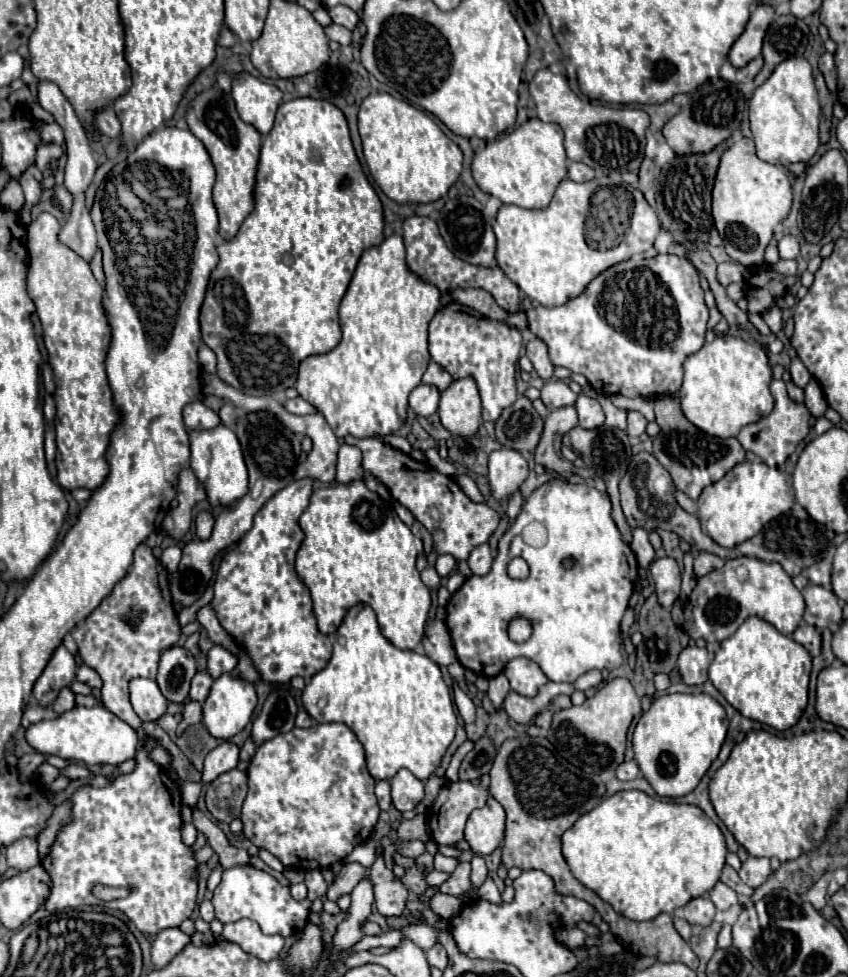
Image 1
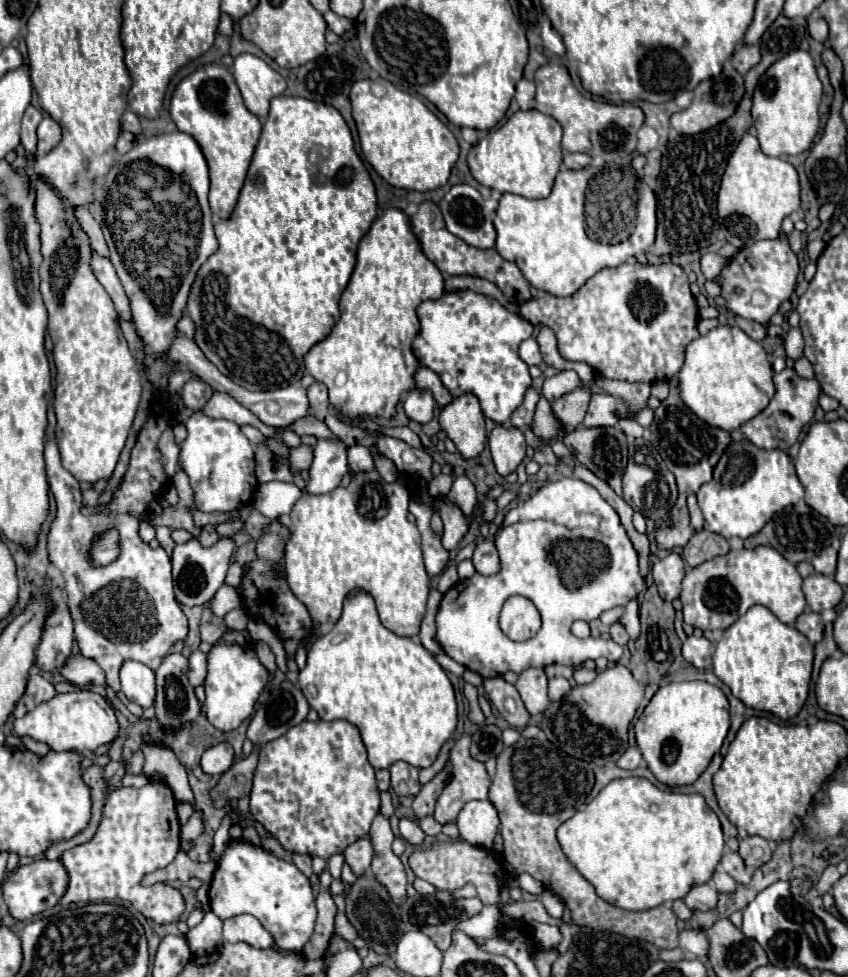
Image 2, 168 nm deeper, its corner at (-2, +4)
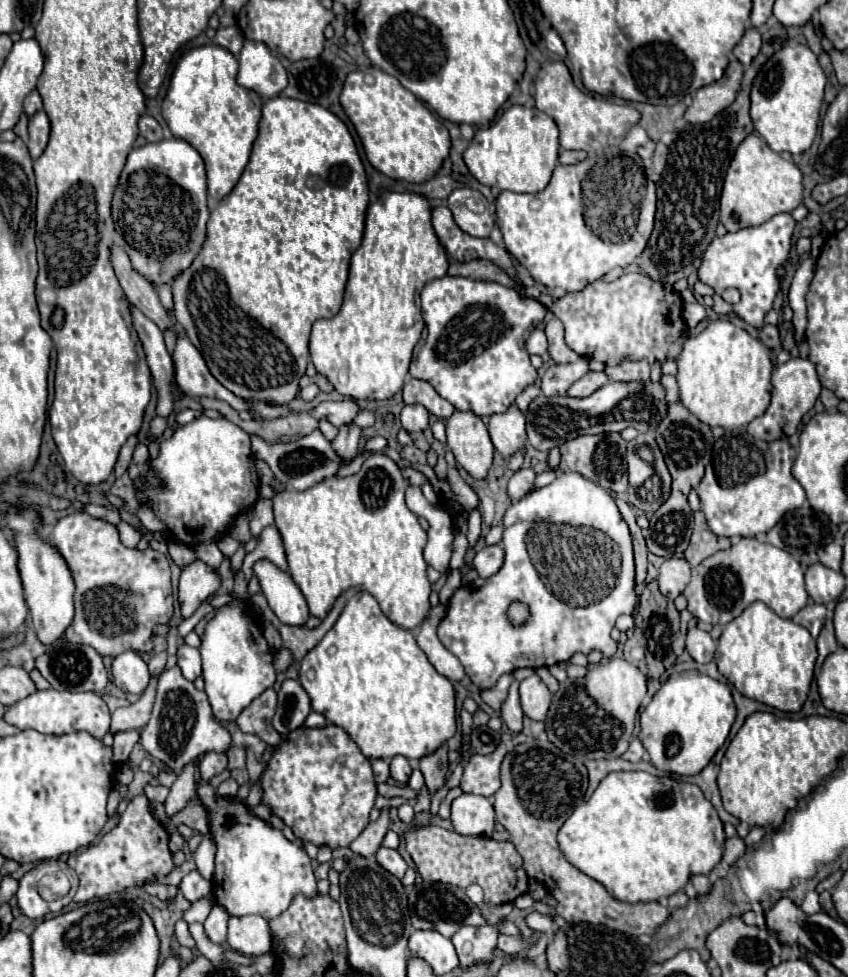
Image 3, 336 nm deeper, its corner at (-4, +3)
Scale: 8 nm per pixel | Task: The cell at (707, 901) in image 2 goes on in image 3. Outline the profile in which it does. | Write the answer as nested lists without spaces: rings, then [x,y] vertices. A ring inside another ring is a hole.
[[[694,875],[694,877],[690,877],[690,881],[688,881],[684,891],[686,891],[686,895],[690,899],[700,899],[700,897],[708,895],[710,887],[712,887],[712,881],[706,875]]]

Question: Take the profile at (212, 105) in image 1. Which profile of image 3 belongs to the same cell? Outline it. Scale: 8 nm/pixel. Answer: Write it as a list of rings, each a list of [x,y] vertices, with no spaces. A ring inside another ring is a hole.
[[[218,45],[190,49],[178,61],[168,95],[162,103],[162,117],[174,137],[188,141],[208,165],[208,195],[222,201],[244,173],[250,149],[258,137],[258,123],[262,119],[260,97],[236,83],[238,61]]]

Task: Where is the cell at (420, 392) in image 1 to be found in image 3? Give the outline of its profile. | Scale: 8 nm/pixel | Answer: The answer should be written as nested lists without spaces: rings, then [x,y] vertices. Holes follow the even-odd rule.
[[[414,403],[414,405],[404,405],[402,409],[402,427],[408,431],[408,433],[414,433],[414,431],[424,431],[428,427],[428,409],[420,403]]]

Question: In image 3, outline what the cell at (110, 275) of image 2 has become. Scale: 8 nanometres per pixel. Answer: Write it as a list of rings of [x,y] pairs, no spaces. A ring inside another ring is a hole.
[[[128,303],[128,309],[130,309],[130,315],[132,315],[132,325],[138,333],[138,339],[142,343],[142,347],[144,347],[148,367],[154,375],[154,385],[158,389],[156,413],[160,417],[168,417],[172,413],[172,401],[174,401],[174,395],[172,395],[172,381],[174,381],[172,357],[166,351],[162,331],[140,309],[136,309],[132,303]]]

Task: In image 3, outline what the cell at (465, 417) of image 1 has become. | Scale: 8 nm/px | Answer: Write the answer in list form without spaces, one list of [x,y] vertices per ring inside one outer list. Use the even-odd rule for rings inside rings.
[[[454,411],[452,417],[446,419],[446,435],[448,435],[448,447],[452,449],[458,465],[462,465],[474,479],[484,479],[492,465],[494,445],[482,419],[472,411]]]

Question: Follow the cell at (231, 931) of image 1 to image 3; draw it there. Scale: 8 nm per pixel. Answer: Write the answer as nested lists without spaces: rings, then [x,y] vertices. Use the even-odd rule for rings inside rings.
[[[260,915],[230,917],[228,945],[244,955],[252,955],[252,957],[264,955],[272,949],[270,927]]]

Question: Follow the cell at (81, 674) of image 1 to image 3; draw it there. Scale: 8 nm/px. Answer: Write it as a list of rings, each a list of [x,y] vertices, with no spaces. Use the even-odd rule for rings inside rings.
[[[66,639],[50,645],[46,653],[36,659],[36,669],[44,679],[48,679],[52,689],[58,691],[102,691],[108,683],[108,673],[104,669],[102,657],[88,645],[74,645]]]

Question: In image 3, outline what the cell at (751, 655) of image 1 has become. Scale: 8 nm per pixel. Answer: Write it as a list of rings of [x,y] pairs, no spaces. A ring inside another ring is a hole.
[[[752,603],[730,621],[718,639],[718,671],[748,699],[784,713],[800,711],[814,677],[816,641],[790,619],[778,617],[768,605]]]

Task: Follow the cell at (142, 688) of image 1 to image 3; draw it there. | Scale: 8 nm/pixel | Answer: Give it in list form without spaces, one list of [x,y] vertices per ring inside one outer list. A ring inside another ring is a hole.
[[[124,651],[112,661],[112,675],[114,685],[132,695],[142,695],[150,683],[150,669],[134,651]]]

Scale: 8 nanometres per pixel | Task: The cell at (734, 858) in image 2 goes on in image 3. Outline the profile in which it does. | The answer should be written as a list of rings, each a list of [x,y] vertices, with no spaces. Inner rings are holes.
[[[740,837],[726,839],[726,847],[724,847],[724,857],[722,857],[722,861],[732,867],[744,853],[746,853],[746,847],[744,847],[744,841],[742,841]]]

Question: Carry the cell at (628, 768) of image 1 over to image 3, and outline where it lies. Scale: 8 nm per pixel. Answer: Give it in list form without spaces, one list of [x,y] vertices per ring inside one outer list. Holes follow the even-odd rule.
[[[632,739],[632,743],[630,743],[628,751],[622,755],[622,759],[632,761],[632,763],[638,763],[638,761],[642,761],[642,759],[644,759],[644,755],[646,755],[646,751],[644,751],[644,747],[642,747],[640,739]]]

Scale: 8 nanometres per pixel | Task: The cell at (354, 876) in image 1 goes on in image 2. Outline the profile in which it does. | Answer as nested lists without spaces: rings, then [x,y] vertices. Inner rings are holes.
[[[368,836],[356,840],[354,844],[350,844],[344,850],[344,858],[346,858],[346,862],[350,864],[350,868],[356,876],[364,874],[370,868],[372,856],[374,856],[374,848],[372,848],[372,842],[370,842]]]

